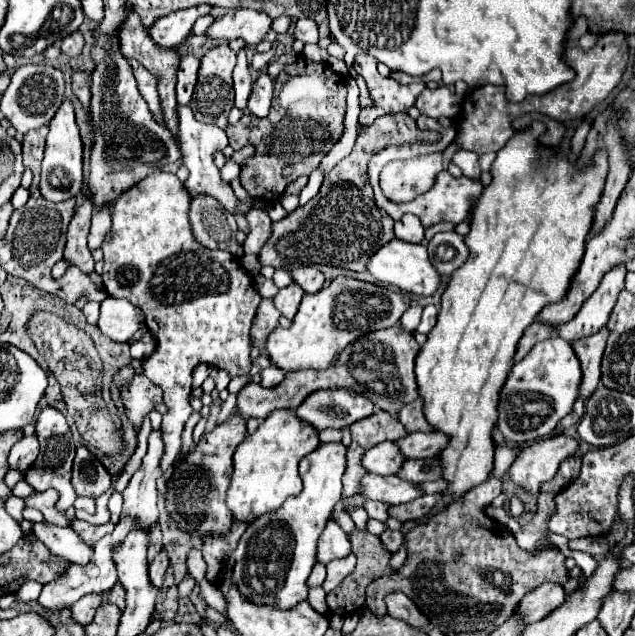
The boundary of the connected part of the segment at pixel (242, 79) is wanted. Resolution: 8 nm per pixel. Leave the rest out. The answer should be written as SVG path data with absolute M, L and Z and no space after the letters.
M246 49L238 51L238 63L234 67L234 91L236 91L236 107L244 109L250 97L250 71L248 71L248 59L246 59Z

